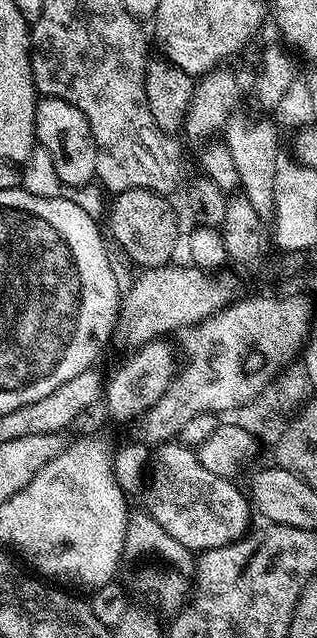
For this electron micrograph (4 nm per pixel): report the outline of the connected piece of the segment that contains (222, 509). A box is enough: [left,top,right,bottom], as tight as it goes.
[145,441,253,553]

